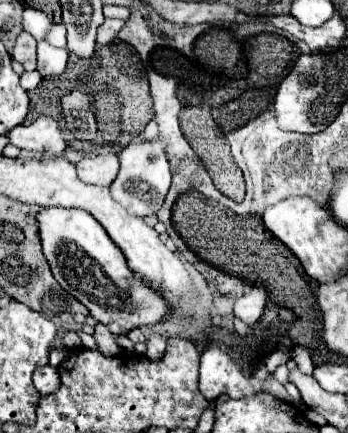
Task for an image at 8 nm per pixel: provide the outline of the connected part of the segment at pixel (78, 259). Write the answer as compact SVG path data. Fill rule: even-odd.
M43 208L37 212L39 238L45 260L51 266L55 280L79 302L83 302L91 316L105 324L113 334L129 332L137 326L149 326L169 314L167 302L145 286L125 262L121 250L111 242L103 226L85 210L79 208Z

